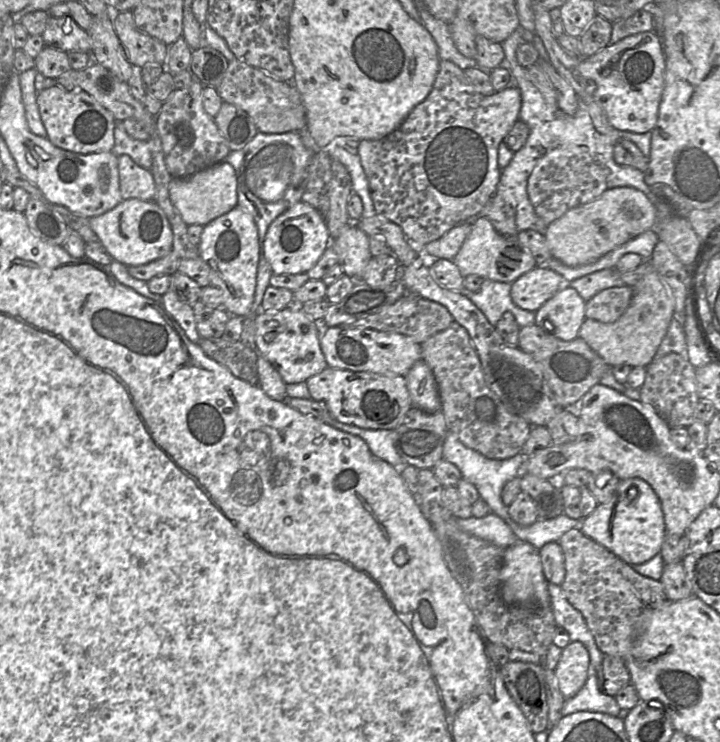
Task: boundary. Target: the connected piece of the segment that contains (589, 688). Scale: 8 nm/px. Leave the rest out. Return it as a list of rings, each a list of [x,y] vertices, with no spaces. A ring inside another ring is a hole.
[[[591,667],[584,686],[575,696],[566,699],[562,707],[563,716],[578,711],[600,712],[611,716],[619,716],[621,711],[615,698],[599,689],[597,675],[591,674]]]

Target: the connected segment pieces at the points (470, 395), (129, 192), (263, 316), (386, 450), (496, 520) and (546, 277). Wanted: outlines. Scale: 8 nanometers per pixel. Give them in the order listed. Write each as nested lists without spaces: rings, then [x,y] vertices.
[[[457,322],[421,343],[421,359],[431,369],[437,383],[441,411],[447,422],[448,431],[454,433],[467,447],[490,459],[508,459],[521,453],[532,426],[522,417],[510,413],[484,379],[479,356],[468,332]]]
[[[128,155],[118,156],[119,186],[122,200],[155,201],[152,173],[137,165]]]
[[[300,307],[260,312],[255,318],[256,351],[274,366],[285,384],[306,382],[328,367],[319,342],[323,328],[322,321],[312,320]]]
[[[332,419],[330,424],[336,429],[363,439],[370,451],[392,467],[402,467],[405,463],[395,447],[395,431],[387,429],[365,429]]]
[[[492,512],[481,518],[471,516],[467,519],[455,519],[461,530],[487,540],[502,549],[506,549],[518,540],[507,522]]]
[[[535,266],[511,283],[510,296],[518,307],[536,312],[565,283],[568,282],[554,270]]]

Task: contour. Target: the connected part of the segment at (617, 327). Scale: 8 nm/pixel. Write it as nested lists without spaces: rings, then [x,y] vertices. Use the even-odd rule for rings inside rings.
[[[652,269],[632,288],[631,302],[617,321],[603,323],[586,318],[578,334],[609,367],[619,364],[647,367],[655,358],[675,315],[674,300],[656,270]]]

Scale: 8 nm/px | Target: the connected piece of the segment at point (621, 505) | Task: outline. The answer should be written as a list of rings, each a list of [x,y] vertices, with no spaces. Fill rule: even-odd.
[[[641,478],[620,480],[611,498],[598,504],[578,528],[629,565],[642,564],[660,553],[666,535],[661,503],[652,487]]]

